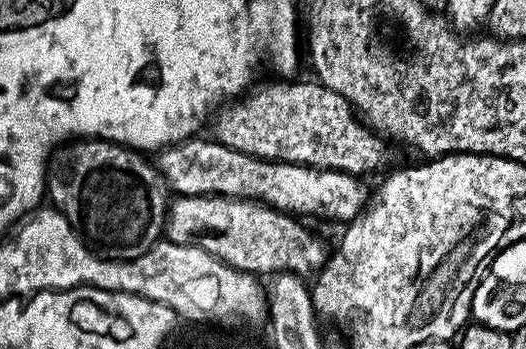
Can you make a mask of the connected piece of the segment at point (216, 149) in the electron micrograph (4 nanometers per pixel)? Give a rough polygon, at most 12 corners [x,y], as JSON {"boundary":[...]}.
{"boundary":[[216,139],[160,153],[182,196],[358,219],[354,173],[260,160]]}

